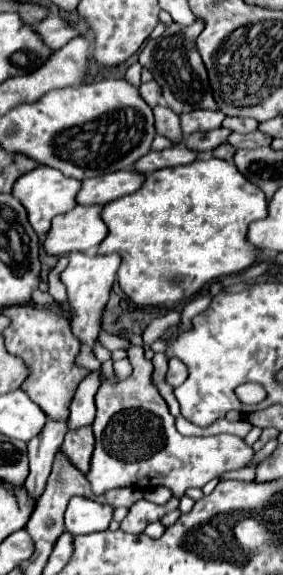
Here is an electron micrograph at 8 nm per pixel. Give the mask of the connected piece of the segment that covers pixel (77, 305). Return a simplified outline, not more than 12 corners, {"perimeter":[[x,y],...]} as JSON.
{"perimeter":[[71,253],[61,273],[83,349],[77,363],[93,355],[101,313],[121,255]]}

